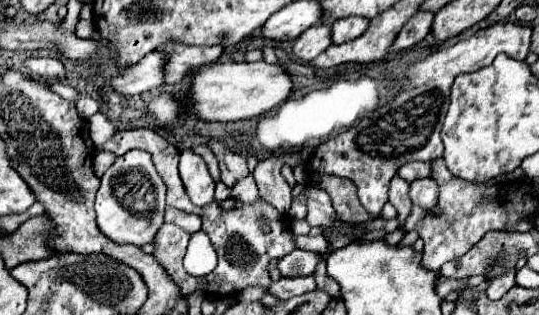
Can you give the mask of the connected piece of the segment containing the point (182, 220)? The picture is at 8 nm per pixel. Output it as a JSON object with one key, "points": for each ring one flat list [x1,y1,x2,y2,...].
{"points":[[171,206,165,208,165,222,173,222,173,224,177,224,179,228,183,228,189,234,193,234,193,232,197,232,201,228,201,218,197,214,179,212,179,210,171,208]]}

